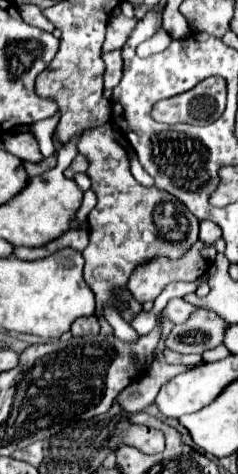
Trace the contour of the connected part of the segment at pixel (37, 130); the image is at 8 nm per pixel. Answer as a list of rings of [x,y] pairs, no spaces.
[[[60,111],[56,115],[32,125],[32,133],[38,139],[38,145],[40,145],[40,151],[42,151],[44,157],[52,157],[56,153],[54,143],[52,143],[52,133],[54,133],[54,129],[58,125],[58,119],[60,119]]]

